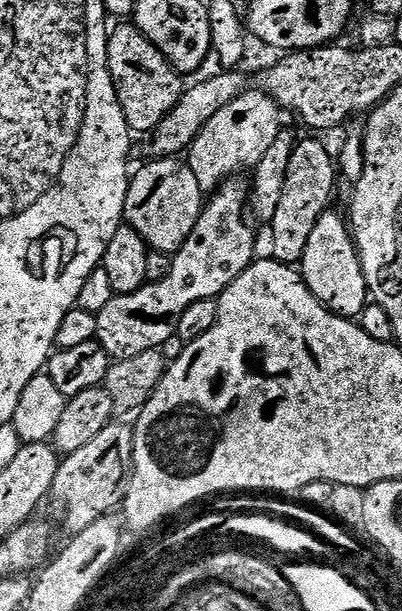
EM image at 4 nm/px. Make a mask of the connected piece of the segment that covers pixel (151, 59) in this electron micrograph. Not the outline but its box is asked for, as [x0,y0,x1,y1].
[106,25,182,129]

